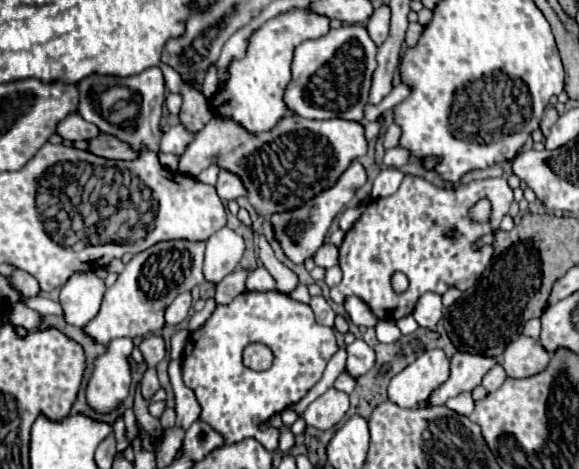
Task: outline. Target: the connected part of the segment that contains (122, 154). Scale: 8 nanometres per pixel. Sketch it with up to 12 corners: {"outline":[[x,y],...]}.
{"outline":[[99,132],[87,150],[109,160],[139,156],[117,136]]}

